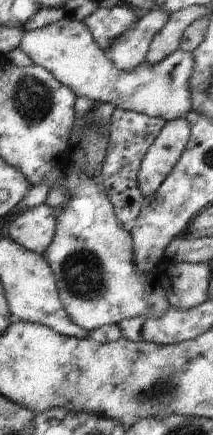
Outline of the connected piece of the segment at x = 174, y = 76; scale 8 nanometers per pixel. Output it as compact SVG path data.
M65 18L39 29L24 31L20 50L32 59L34 65L45 68L58 82L76 94L94 102L110 103L115 108L142 113L171 121L183 118L192 106L190 76L194 68L192 53L178 49L158 64L144 61L134 70L118 70L108 55L94 40L83 21Z

